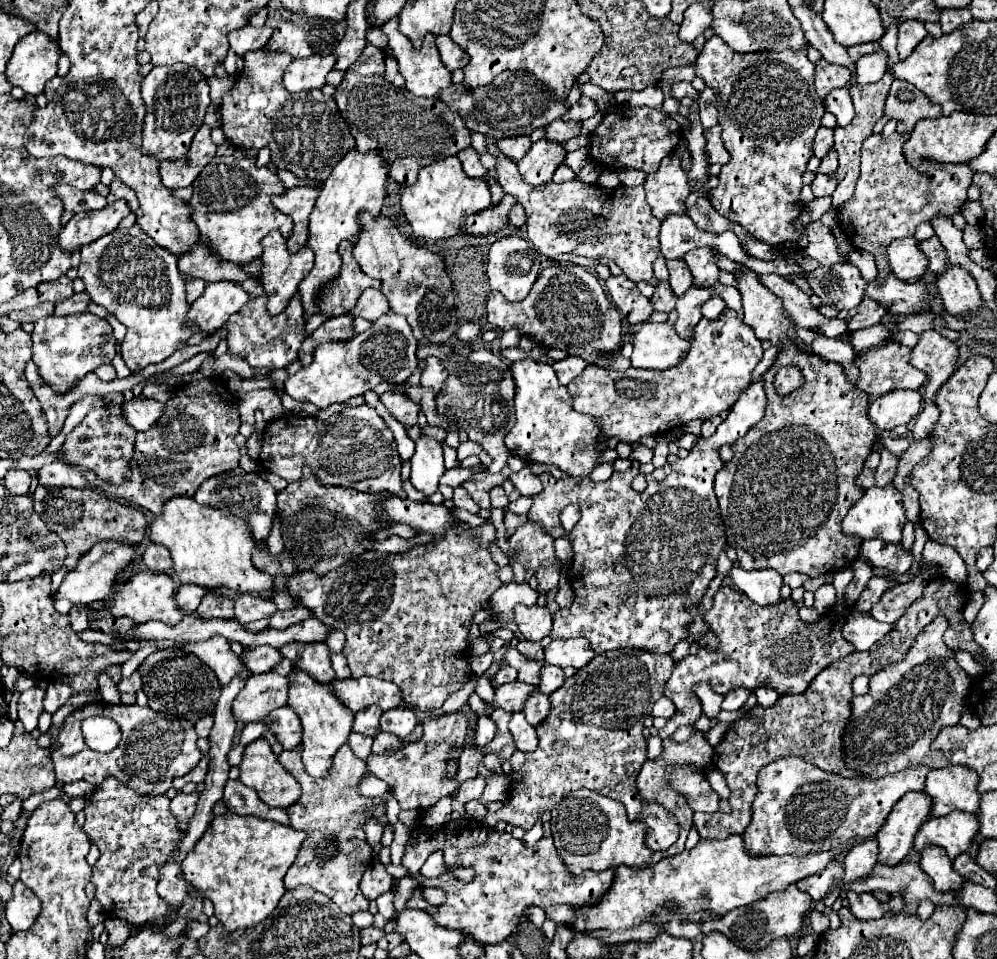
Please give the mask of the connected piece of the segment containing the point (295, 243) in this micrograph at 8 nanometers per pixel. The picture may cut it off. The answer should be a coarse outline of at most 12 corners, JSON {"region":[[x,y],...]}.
{"region":[[288,188],[272,204],[294,220],[290,252],[306,244],[318,188]]}

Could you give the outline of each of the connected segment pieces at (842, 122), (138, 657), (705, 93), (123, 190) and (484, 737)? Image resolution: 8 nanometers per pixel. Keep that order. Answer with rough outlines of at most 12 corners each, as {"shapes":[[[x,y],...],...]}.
{"shapes":[[[836,88],[824,100],[828,112],[846,126],[854,118],[848,88]],[[144,646],[122,664],[122,678],[144,662],[148,654],[156,652],[160,646]],[[710,88],[700,92],[698,114],[704,130],[718,124],[716,98]],[[119,178],[112,181],[110,192],[128,202],[131,212],[139,208],[137,197]],[[478,718],[476,746],[488,746],[498,734],[492,718]]]}

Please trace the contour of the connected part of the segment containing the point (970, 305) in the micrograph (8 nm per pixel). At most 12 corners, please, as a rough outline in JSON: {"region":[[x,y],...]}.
{"region":[[958,264],[936,280],[952,316],[978,314],[976,282]]}

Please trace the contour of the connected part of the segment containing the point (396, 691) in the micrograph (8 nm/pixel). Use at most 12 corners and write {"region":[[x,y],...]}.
{"region":[[370,676],[334,680],[336,696],[358,712],[392,710],[400,688]]}

